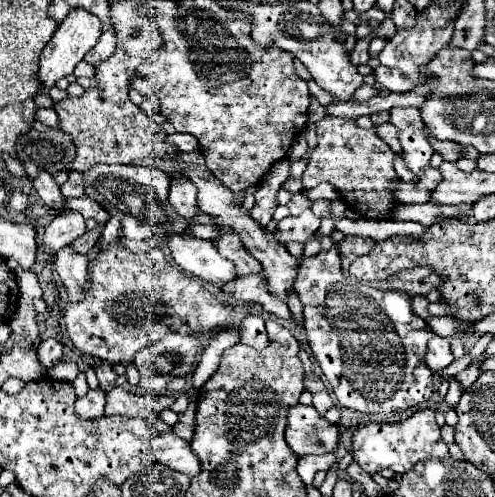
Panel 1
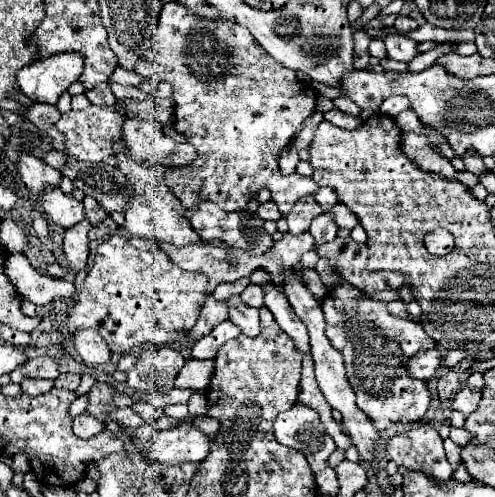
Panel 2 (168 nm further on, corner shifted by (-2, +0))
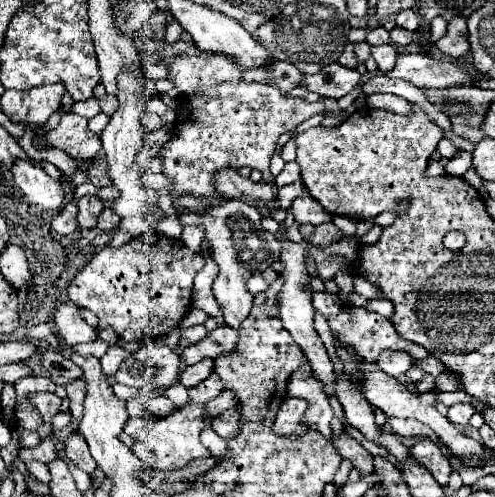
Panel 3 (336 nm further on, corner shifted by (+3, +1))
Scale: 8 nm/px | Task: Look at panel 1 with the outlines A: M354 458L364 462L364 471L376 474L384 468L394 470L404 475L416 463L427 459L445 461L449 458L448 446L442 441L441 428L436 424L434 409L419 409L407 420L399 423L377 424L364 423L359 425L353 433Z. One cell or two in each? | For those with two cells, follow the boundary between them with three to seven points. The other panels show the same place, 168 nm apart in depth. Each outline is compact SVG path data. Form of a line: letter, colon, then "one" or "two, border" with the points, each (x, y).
A: one

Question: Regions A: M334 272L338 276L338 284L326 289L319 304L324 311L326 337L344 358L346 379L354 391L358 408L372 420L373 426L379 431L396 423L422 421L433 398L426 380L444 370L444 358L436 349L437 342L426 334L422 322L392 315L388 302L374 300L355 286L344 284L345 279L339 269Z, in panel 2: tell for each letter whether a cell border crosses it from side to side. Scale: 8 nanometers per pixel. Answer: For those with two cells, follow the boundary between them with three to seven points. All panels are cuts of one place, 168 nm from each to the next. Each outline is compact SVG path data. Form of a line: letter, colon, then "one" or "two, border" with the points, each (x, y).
A: two, border (435, 348), (420, 349), (407, 360), (407, 372), (413, 377), (425, 381)

